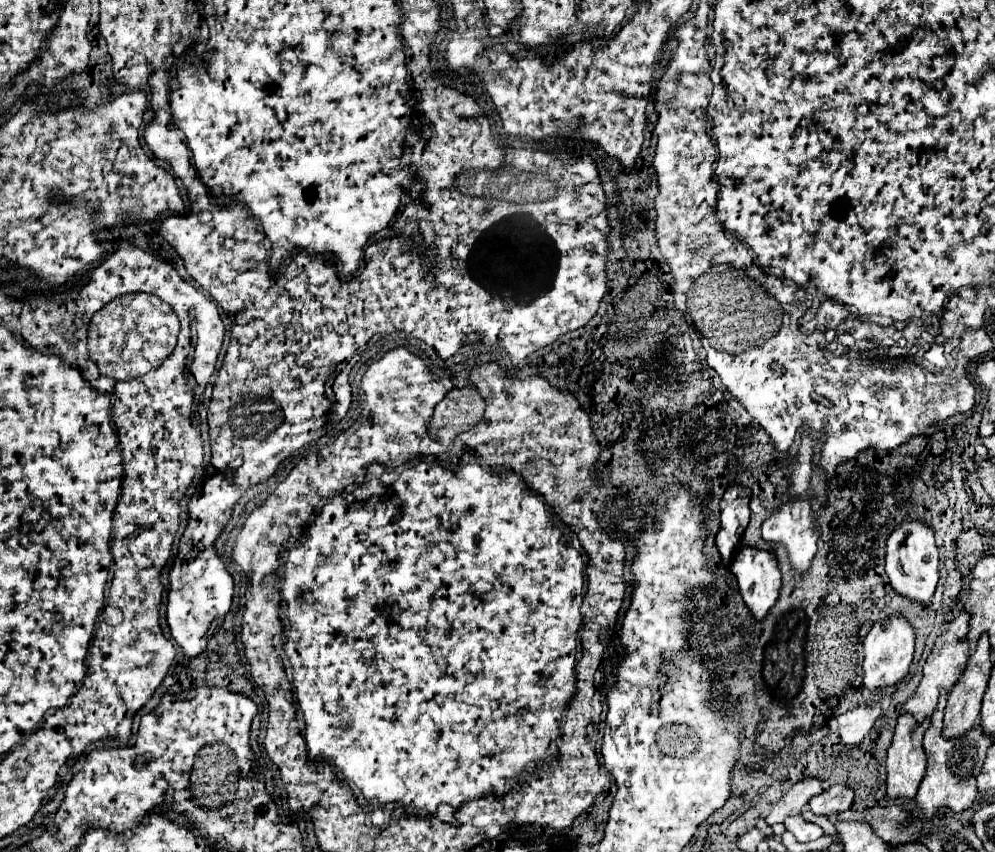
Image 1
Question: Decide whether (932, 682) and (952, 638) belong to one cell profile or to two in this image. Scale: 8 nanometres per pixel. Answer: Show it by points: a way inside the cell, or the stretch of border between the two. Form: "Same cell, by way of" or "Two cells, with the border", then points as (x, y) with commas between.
Same cell, by way of (943, 661)

